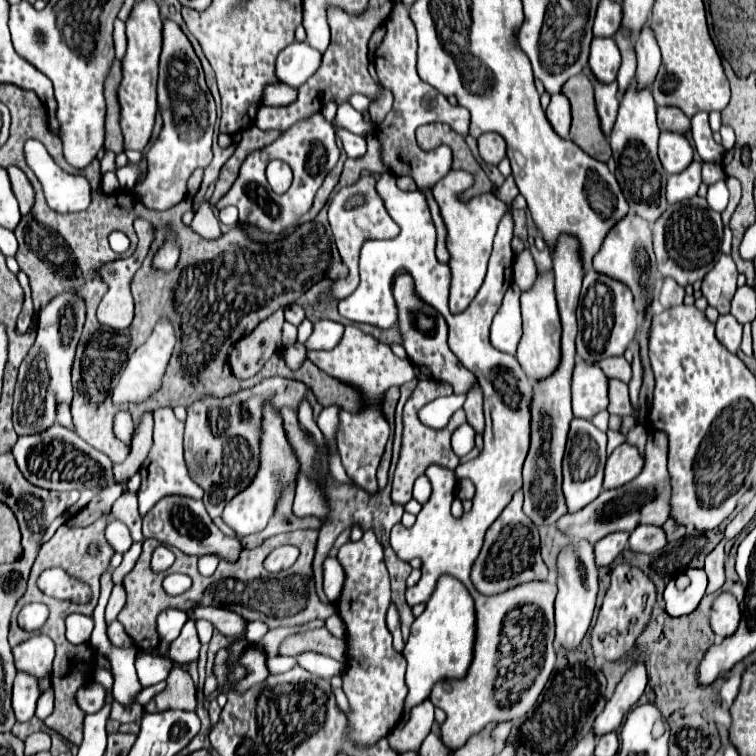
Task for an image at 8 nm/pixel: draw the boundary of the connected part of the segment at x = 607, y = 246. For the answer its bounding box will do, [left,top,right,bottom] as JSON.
[594,212,658,314]

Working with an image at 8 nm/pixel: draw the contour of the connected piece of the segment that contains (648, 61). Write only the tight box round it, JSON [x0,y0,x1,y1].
[636,22,660,86]

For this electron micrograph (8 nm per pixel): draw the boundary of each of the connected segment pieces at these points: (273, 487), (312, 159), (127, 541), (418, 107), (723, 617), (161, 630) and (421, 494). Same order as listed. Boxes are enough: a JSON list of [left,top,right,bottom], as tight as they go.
[[222,406,300,538],[216,112,340,234],[106,518,132,552],[374,2,470,188],[710,592,740,638],[156,610,188,642],[414,476,432,504]]

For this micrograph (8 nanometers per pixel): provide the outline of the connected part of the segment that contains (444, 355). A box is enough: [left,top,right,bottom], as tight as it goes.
[394,274,478,394]

